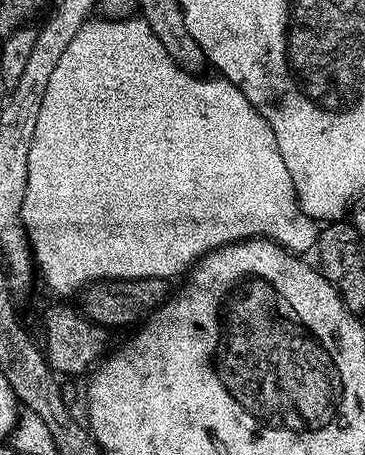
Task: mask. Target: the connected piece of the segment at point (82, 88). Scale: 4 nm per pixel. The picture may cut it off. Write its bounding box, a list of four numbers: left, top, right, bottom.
[22,18,317,296]

